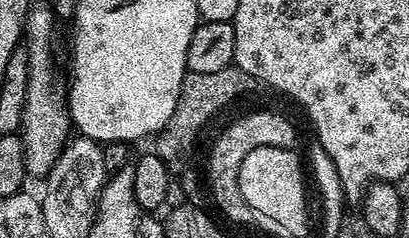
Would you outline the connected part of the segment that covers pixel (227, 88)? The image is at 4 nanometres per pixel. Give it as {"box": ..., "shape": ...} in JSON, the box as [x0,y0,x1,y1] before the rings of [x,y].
{"box":[153,67,257,174],"shape":[[[234,67],[225,71],[213,71],[213,75],[188,72],[169,123],[153,141],[154,152],[158,153],[171,174],[178,174],[178,169],[183,169],[190,163],[191,156],[195,153],[195,144],[199,141],[199,132],[210,123],[211,117],[217,116],[230,101],[245,96],[256,85],[257,82],[249,74]]]}

